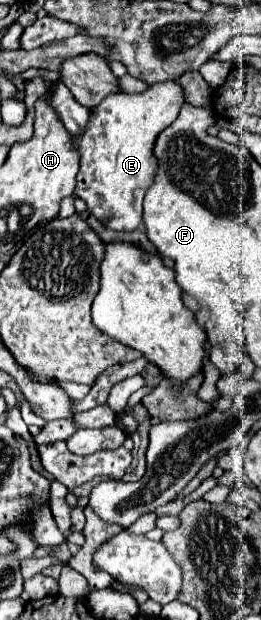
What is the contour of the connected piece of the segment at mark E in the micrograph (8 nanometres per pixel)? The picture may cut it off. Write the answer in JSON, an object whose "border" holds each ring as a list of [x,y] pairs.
{"border":[[[176,82],[154,84],[144,94],[126,94],[126,92],[110,94],[90,114],[90,124],[88,124],[86,132],[80,138],[74,138],[74,144],[80,152],[80,174],[78,174],[78,184],[76,184],[74,196],[82,198],[88,206],[88,210],[104,226],[108,226],[116,232],[132,232],[140,226],[142,200],[144,200],[146,190],[152,186],[156,170],[158,170],[158,160],[154,156],[154,142],[156,142],[158,134],[176,120],[182,104],[184,104],[184,92]]]}

